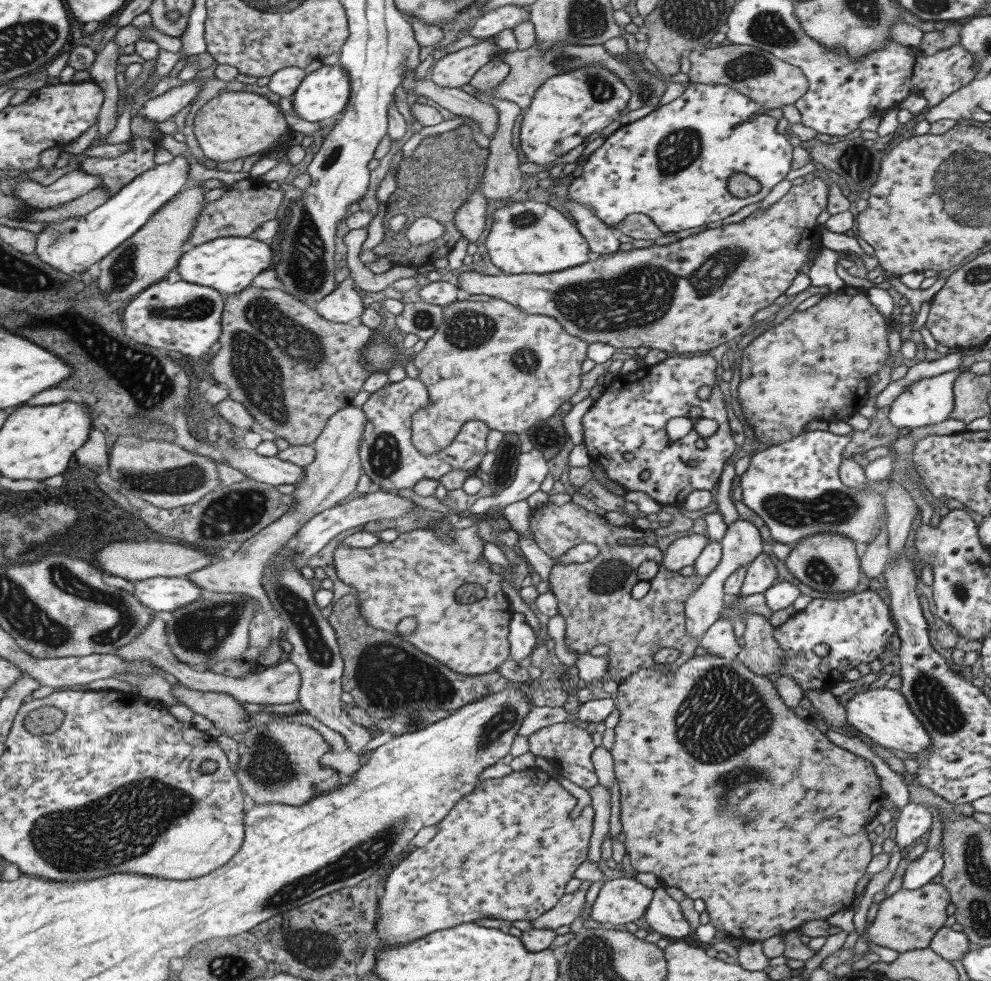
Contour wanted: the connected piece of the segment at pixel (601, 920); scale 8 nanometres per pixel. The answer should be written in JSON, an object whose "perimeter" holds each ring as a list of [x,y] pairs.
{"perimeter":[[[615,877],[604,882],[590,908],[588,924],[620,927],[643,917],[652,889],[634,877]]]}

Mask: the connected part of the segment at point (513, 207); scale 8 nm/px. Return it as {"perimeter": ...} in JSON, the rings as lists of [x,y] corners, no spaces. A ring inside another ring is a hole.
{"perimeter":[[[528,197],[524,201],[509,203],[497,208],[491,214],[491,228],[485,239],[485,248],[491,264],[503,274],[535,273],[547,274],[573,268],[587,262],[590,250],[585,239],[577,232],[573,222],[569,222],[561,212],[543,202],[533,201]]]}

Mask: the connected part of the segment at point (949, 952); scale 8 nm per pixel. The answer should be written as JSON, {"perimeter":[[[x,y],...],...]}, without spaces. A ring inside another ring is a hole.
{"perimeter":[[[943,926],[935,932],[928,948],[940,958],[951,963],[959,961],[967,953],[969,947],[971,944],[963,933],[955,932],[955,930]]]}

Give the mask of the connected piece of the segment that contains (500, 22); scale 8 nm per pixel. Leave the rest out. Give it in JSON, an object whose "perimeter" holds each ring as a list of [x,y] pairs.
{"perimeter":[[[503,5],[491,10],[475,21],[469,30],[469,36],[487,38],[505,29],[513,29],[520,23],[527,21],[528,9],[521,5]]]}

